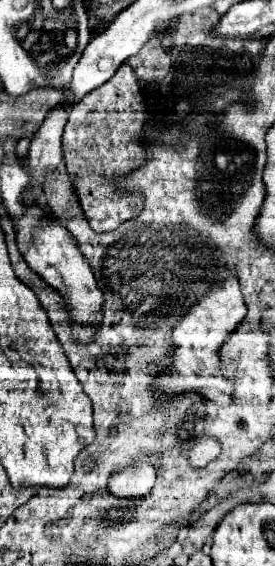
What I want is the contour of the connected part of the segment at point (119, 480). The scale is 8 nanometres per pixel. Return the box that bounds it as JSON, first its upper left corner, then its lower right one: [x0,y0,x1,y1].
[108,465,156,497]

